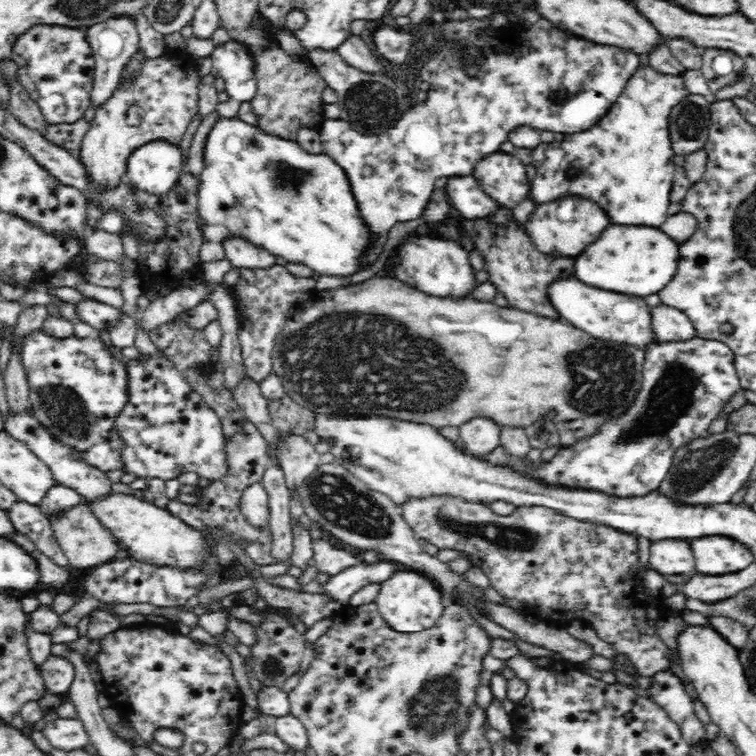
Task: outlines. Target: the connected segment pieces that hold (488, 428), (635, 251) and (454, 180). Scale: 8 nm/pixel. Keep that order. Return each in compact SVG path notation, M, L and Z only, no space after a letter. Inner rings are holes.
M474 415L457 427L459 436L466 441L466 447L476 453L488 451L500 443L500 423L490 416Z
M610 224L600 238L596 238L584 252L574 258L574 276L586 284L620 290L642 296L656 293L673 275L678 258L679 245L668 238L659 227L636 224Z
M473 175L446 178L444 193L448 195L450 204L454 206L457 212L468 218L487 215L498 205L482 192L480 184Z

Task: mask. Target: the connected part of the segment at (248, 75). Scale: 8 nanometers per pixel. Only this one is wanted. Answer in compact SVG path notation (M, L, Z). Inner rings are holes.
M233 39L216 44L210 60L214 73L224 80L224 92L238 102L248 102L256 96L253 60L242 44Z

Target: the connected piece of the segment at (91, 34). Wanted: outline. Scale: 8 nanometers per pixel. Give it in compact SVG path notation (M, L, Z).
M120 16L115 19L105 20L103 23L96 23L86 28L87 41L93 52L95 67L93 70L93 89L91 90L91 101L94 106L103 103L110 96L110 93L117 87L117 82L128 62L140 49L138 45L138 31L134 19L127 16Z

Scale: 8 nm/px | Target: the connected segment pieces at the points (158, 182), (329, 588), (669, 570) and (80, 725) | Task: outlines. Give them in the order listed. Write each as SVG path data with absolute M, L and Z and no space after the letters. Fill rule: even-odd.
M164 141L138 146L126 159L124 174L140 192L162 193L180 176L182 151Z
M380 557L378 562L359 560L350 563L346 568L330 576L323 585L326 594L332 594L341 605L348 604L348 596L368 584L382 584L403 566L396 561Z
M663 538L652 541L650 546L650 568L660 574L690 574L694 572L694 560L688 540Z
M60 718L46 722L44 733L54 748L65 751L91 743L82 718Z

